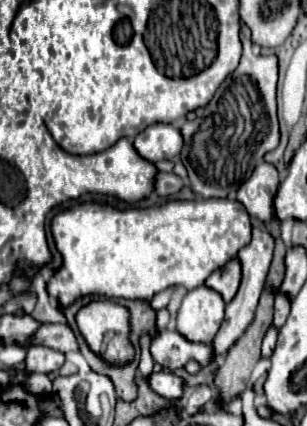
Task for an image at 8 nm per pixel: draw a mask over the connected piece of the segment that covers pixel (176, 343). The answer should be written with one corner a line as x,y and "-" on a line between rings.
162,330
150,344
152,358
166,370
174,372
178,368
184,368
188,360
198,360
202,366
206,366
212,360
212,348
196,342
188,342
182,338
182,334
172,330

